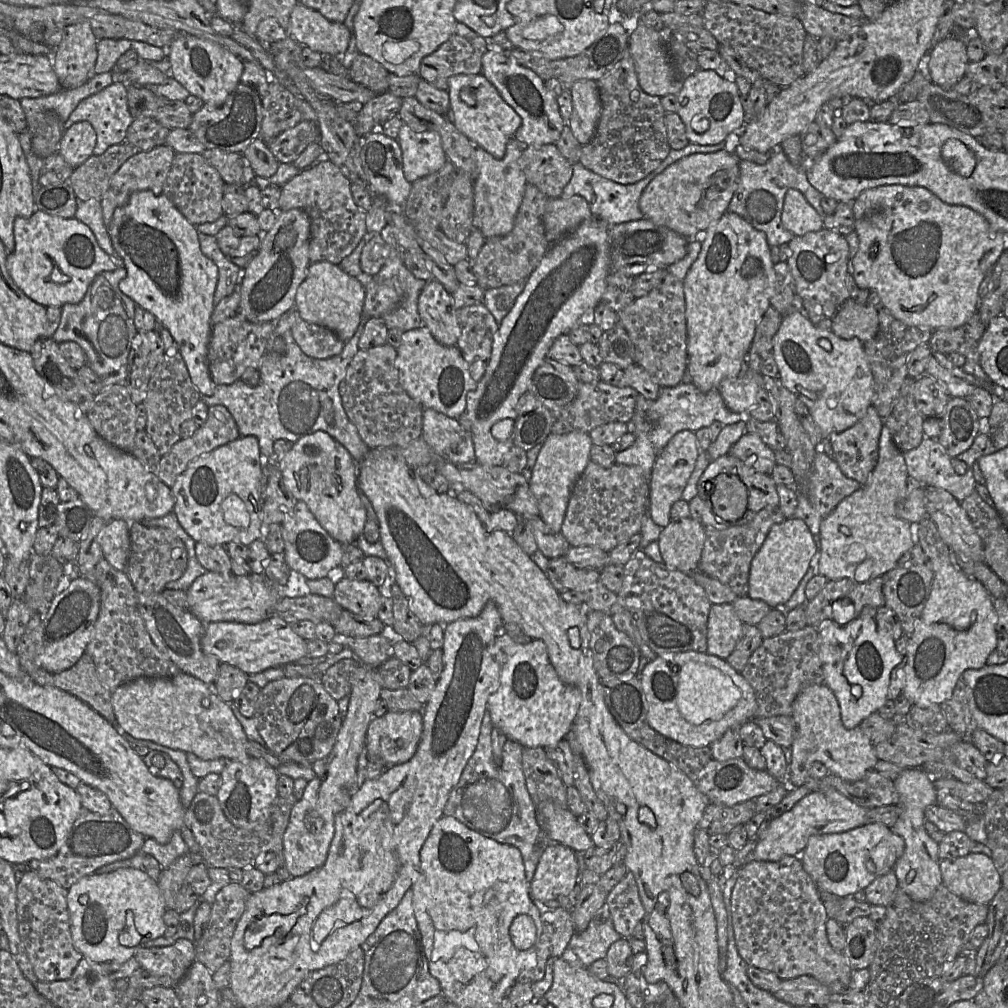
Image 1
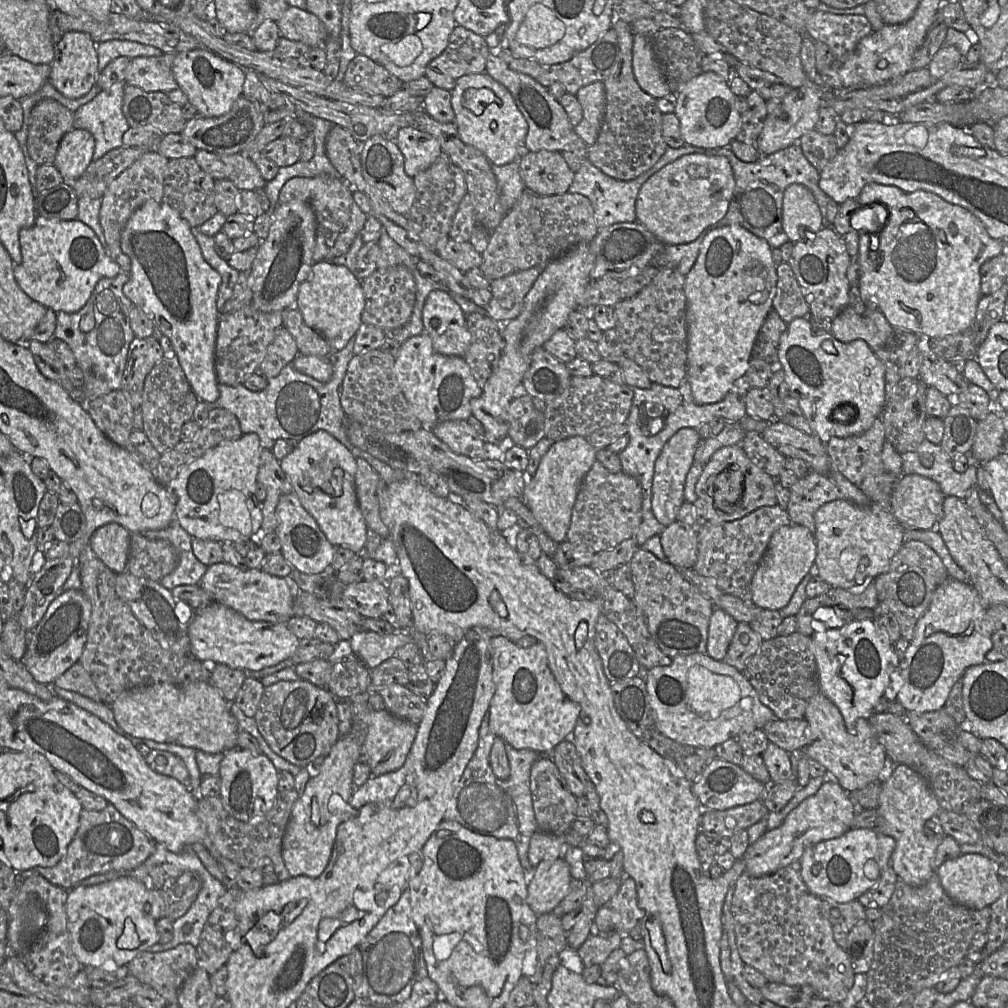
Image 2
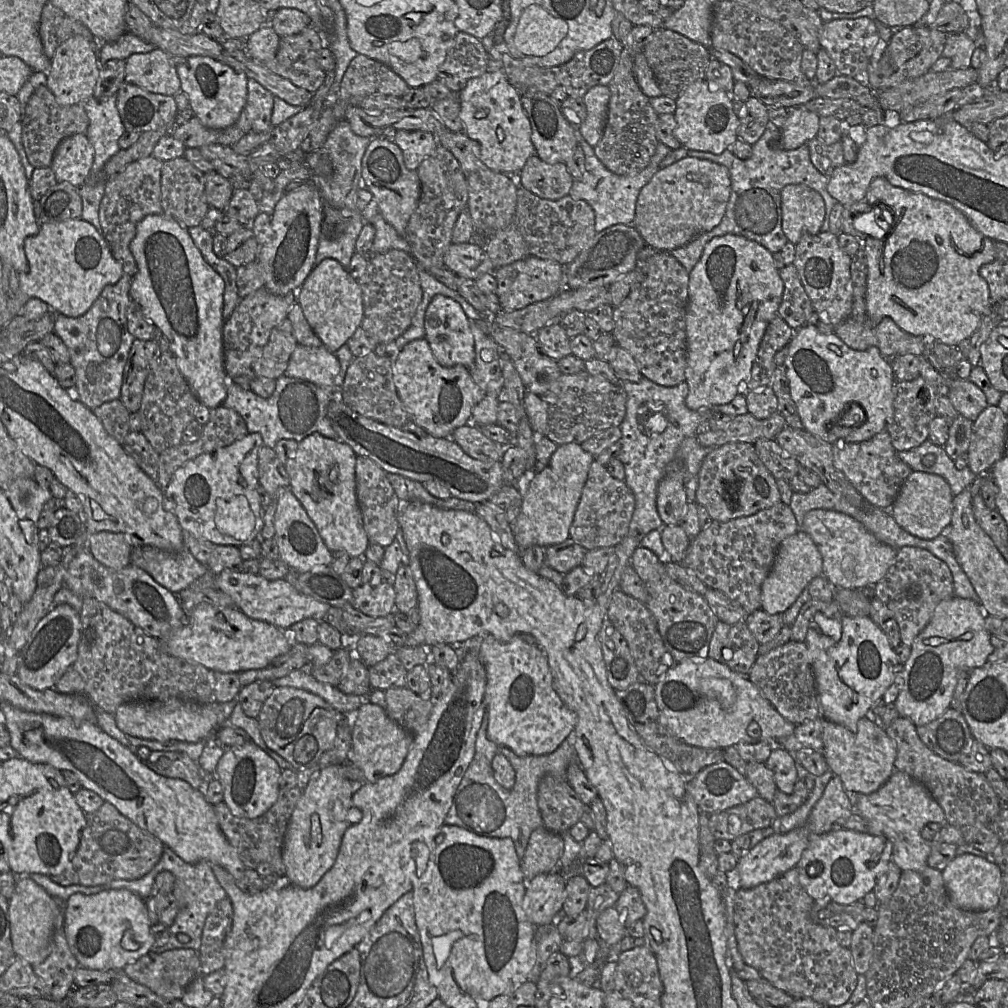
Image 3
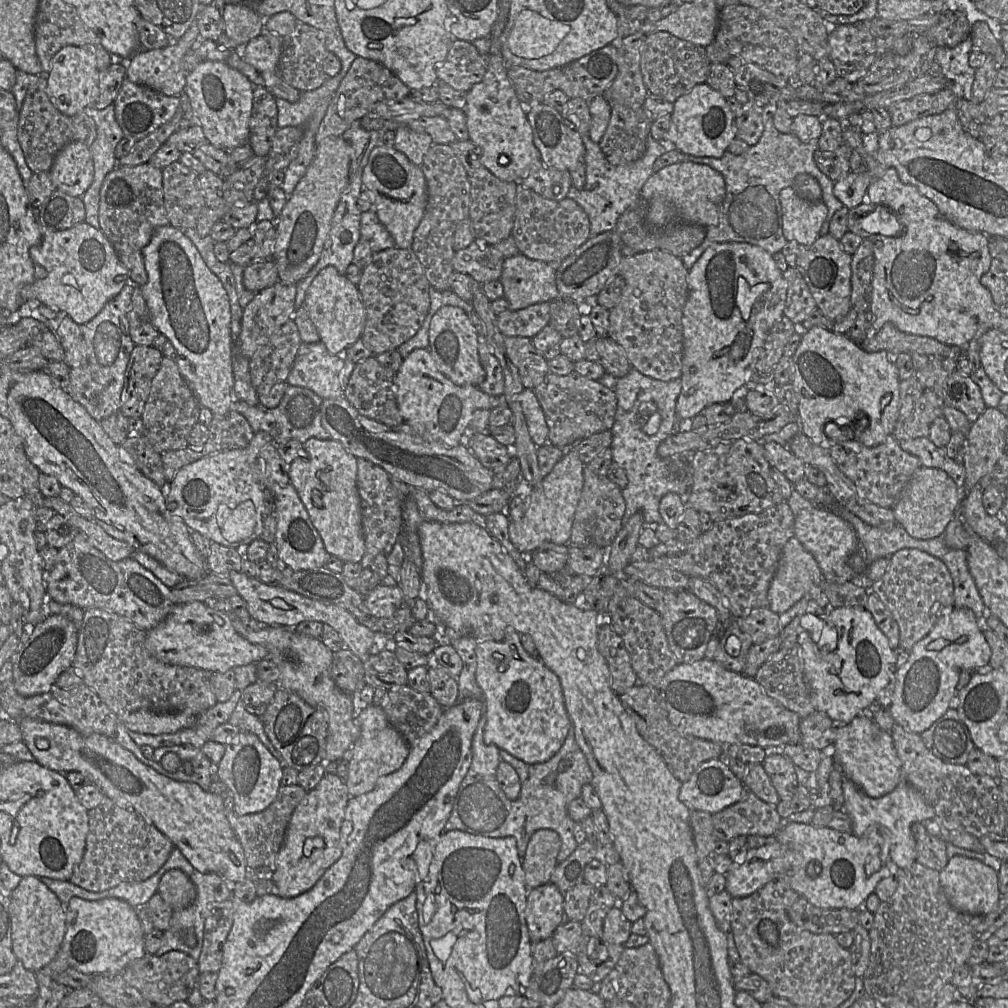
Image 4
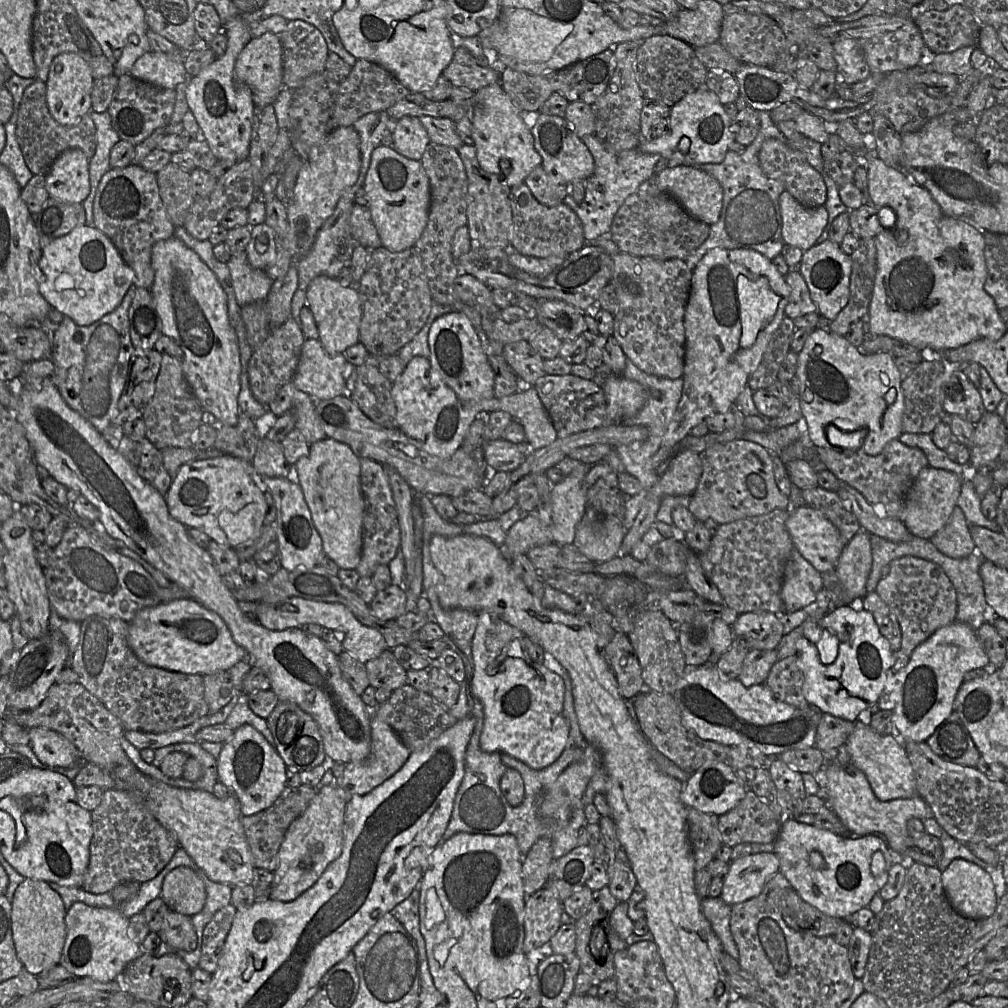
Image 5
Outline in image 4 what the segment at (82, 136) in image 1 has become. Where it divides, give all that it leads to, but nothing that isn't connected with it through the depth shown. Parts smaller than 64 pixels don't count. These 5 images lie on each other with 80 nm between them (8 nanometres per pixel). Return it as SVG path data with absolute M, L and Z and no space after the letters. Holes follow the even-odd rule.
M79 141L68 143L56 155L49 172L57 190L82 198L94 176L90 148Z

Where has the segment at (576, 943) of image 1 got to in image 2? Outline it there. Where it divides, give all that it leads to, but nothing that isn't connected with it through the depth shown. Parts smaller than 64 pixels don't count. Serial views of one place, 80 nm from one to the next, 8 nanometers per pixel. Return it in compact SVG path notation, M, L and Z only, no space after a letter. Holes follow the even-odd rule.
M592 926L592 933L588 936L585 942L577 950L579 956L581 957L585 967L590 967L593 964L602 965L610 953L618 948L620 948L622 942L622 933L617 931L610 935L600 935L598 932L594 931Z

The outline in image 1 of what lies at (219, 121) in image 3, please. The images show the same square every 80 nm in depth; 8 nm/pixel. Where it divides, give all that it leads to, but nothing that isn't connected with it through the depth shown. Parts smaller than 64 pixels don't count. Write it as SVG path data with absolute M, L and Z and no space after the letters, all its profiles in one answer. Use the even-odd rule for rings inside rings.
M180 33L169 47L162 49L170 60L172 77L205 104L221 106L240 83L243 61L214 42Z

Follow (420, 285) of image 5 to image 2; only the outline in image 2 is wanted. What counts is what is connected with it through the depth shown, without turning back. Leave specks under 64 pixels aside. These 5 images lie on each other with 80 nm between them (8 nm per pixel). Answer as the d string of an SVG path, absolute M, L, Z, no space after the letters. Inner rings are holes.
M404 265L376 269L362 281L365 306L362 322L383 329L385 332L404 326L410 319L416 303L416 282L412 272Z

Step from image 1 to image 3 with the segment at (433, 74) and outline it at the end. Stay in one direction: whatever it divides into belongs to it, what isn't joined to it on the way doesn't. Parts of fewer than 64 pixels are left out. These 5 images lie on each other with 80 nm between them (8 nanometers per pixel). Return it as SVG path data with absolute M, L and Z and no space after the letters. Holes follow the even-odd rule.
M458 31L437 79L453 92L459 93L468 80L483 75L488 69L488 53L480 39Z

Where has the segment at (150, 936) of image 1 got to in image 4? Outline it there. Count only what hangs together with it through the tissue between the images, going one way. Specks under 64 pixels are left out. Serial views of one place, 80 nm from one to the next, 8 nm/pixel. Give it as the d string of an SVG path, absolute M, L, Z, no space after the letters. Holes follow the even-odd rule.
M117 898L85 900L70 899L65 913L66 931L62 951L66 954L70 967L86 975L115 975L132 962L146 954L143 933L137 909Z

